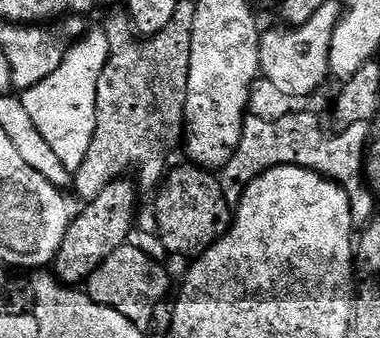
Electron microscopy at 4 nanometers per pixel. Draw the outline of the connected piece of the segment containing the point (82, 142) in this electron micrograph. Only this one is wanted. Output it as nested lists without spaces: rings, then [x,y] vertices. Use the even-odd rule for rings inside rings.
[[[102,29],[89,30],[83,39],[72,45],[62,65],[58,65],[58,69],[54,69],[46,81],[34,85],[22,95],[26,113],[30,113],[30,121],[34,121],[38,133],[46,137],[46,142],[50,149],[54,149],[62,165],[66,165],[66,169],[73,173],[82,165],[82,161],[86,161],[86,153],[90,153],[90,141],[94,141],[98,77],[102,77],[102,69],[106,69],[109,53],[108,34]]]

